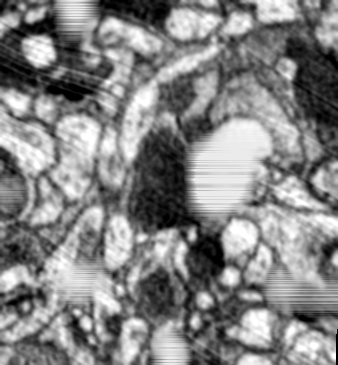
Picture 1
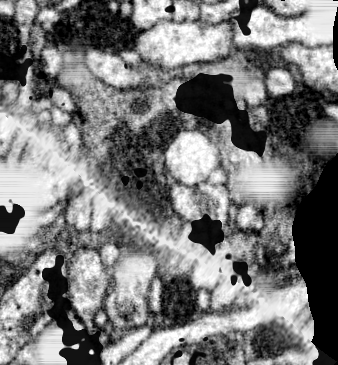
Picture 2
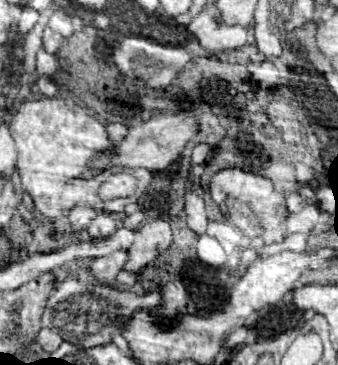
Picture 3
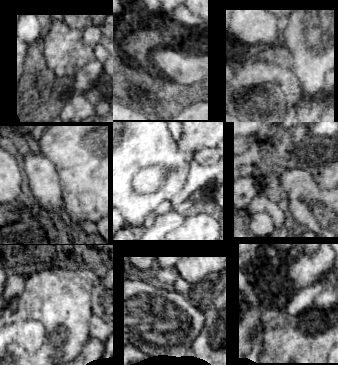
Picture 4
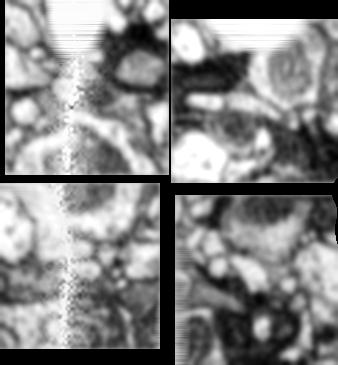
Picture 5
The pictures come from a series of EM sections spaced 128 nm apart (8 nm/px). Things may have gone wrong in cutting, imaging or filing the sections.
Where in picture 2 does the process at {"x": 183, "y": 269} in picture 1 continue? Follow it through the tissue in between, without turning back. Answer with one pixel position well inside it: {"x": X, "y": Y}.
{"x": 112, "y": 356}

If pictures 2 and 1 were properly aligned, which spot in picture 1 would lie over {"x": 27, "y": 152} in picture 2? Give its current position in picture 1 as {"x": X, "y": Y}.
{"x": 55, "y": 131}

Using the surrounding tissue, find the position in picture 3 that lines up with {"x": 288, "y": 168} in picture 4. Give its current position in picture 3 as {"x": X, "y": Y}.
{"x": 235, "y": 180}

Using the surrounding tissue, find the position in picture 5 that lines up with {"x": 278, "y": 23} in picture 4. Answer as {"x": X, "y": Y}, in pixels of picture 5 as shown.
{"x": 243, "y": 57}

